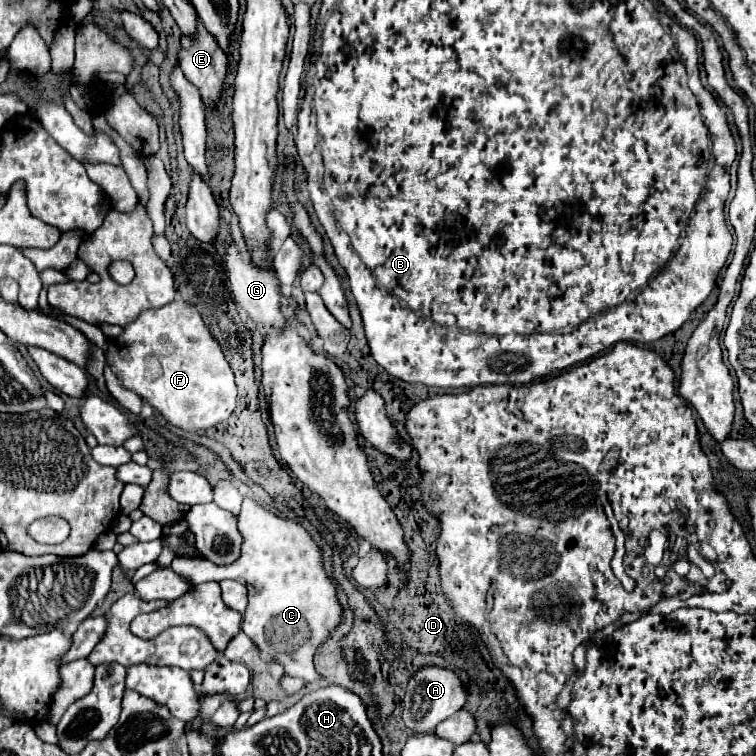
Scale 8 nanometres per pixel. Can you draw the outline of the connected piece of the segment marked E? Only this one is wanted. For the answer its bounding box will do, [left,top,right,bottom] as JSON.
[179,21,227,107]

